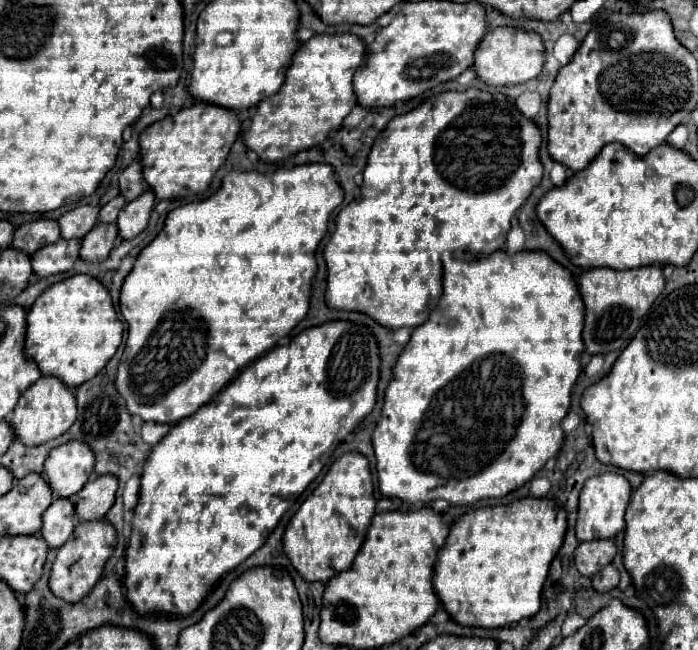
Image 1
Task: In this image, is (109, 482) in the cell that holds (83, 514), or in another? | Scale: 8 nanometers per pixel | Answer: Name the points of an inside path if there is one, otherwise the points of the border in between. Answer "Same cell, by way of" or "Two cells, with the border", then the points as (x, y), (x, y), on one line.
Same cell, by way of (96, 490)

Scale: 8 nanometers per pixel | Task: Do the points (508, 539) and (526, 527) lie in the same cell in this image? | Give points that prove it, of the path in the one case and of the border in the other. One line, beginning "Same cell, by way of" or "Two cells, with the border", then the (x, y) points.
Same cell, by way of (516, 530)

